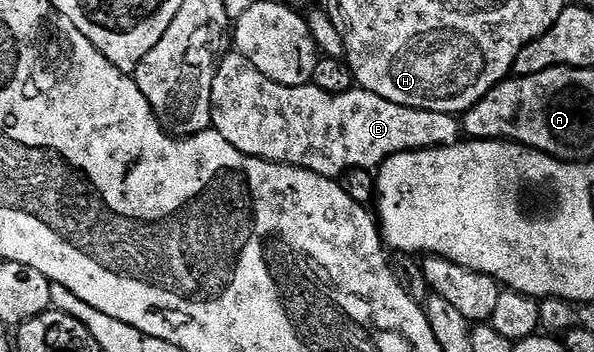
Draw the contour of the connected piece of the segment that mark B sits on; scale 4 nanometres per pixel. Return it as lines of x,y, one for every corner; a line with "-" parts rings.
229,52
219,59
212,85
212,129
230,140
238,152
246,156
277,162
314,172
320,178
339,179
347,170
375,171
390,156
407,150
429,150
439,146
452,146
461,141
462,122
457,115
430,112
422,108
406,108
390,104
374,92
353,88
341,94
322,92
314,85
287,86
262,76
246,56

